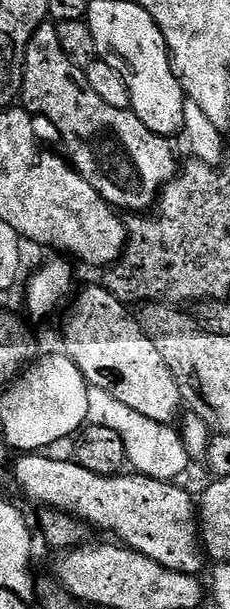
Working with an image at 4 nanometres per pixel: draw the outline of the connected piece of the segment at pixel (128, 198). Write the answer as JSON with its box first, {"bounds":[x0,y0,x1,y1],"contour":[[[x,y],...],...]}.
{"bounds":[22,24,177,212],"contour":[[[44,24],[33,32],[27,49],[27,67],[23,73],[22,101],[31,102],[32,111],[40,110],[53,125],[59,129],[63,142],[67,145],[66,157],[72,166],[83,175],[99,193],[100,198],[119,208],[124,202],[131,212],[141,212],[156,205],[157,199],[167,181],[177,173],[175,150],[171,147],[170,137],[150,130],[134,110],[127,106],[114,106],[104,100],[89,84],[84,67],[71,55],[66,54],[59,43],[59,31],[54,25]]]}

